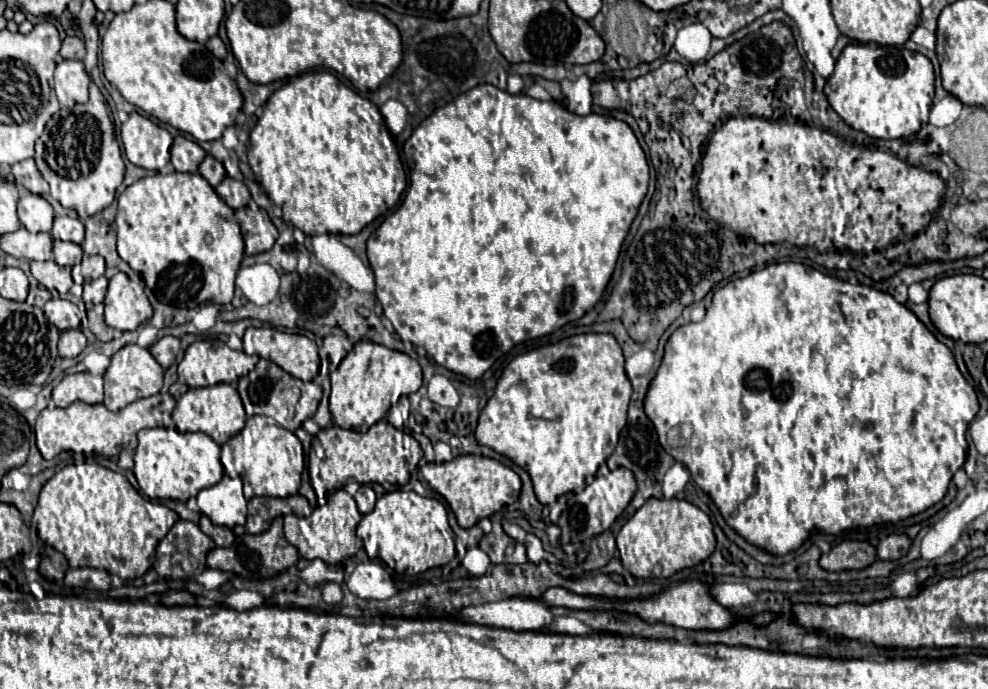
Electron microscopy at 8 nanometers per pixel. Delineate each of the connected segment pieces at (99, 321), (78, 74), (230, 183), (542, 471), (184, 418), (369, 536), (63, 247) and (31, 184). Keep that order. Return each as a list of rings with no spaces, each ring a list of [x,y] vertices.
[[[104,301],[100,302],[100,304],[86,304],[86,310],[91,310],[92,312],[88,312],[88,328],[90,328],[90,332],[98,338],[98,340],[102,340],[102,342],[110,342],[112,340],[112,328],[104,322]]]
[[[62,60],[54,72],[54,90],[62,106],[74,106],[88,100],[90,76],[78,60]]]
[[[226,176],[226,178],[216,186],[216,194],[218,194],[230,208],[234,208],[234,210],[244,208],[244,206],[248,204],[248,200],[250,200],[248,188],[246,188],[242,182],[238,182],[238,180],[230,178],[230,176]]]
[[[578,334],[578,336],[570,336],[570,338],[564,338],[564,340],[556,342],[556,344],[540,346],[536,350],[530,350],[526,354],[520,354],[520,356],[516,356],[506,366],[506,370],[502,372],[502,376],[500,376],[500,380],[496,384],[494,396],[488,400],[486,408],[480,412],[478,426],[476,426],[476,442],[482,444],[482,446],[488,446],[492,450],[496,450],[502,456],[508,456],[514,464],[518,464],[520,468],[524,468],[530,474],[532,482],[534,482],[534,492],[536,492],[538,500],[542,504],[554,504],[558,496],[562,496],[566,492],[572,492],[578,486],[584,486],[586,484],[586,478],[588,476],[594,476],[596,470],[600,468],[600,464],[604,464],[606,458],[614,452],[616,442],[618,442],[618,436],[620,436],[620,430],[626,424],[626,410],[628,410],[630,394],[632,394],[632,386],[630,386],[630,380],[628,380],[628,376],[624,372],[622,348],[620,348],[620,344],[616,342],[616,338],[612,334]]]
[[[214,384],[214,386],[188,390],[178,400],[178,404],[172,412],[172,420],[180,432],[204,432],[214,442],[224,444],[244,428],[246,412],[244,412],[242,400],[232,384]]]
[[[396,490],[396,492],[384,494],[376,502],[374,510],[362,516],[358,524],[358,536],[362,538],[364,550],[372,560],[382,560],[398,574],[420,574],[428,568],[444,566],[456,556],[454,533],[450,530],[446,508],[436,498],[424,498],[424,496],[418,496],[416,492]]]
[[[54,242],[54,260],[60,266],[74,266],[82,260],[82,248],[72,242]]]
[[[22,160],[12,166],[12,174],[16,178],[16,184],[26,188],[32,194],[46,194],[48,192],[48,182],[42,178],[38,172],[34,160]]]

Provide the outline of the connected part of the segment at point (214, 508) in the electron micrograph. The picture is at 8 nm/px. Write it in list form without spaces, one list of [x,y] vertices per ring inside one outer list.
[[[224,476],[218,484],[198,492],[200,512],[220,526],[244,526],[246,522],[246,498],[242,494],[240,478]]]

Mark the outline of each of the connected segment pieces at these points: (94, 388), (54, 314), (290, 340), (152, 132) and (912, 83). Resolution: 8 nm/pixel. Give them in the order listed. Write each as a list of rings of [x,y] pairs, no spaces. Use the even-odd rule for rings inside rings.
[[[90,372],[64,376],[62,382],[52,390],[52,402],[60,408],[66,408],[76,400],[86,404],[100,404],[102,398],[102,378]]]
[[[48,300],[44,304],[44,314],[46,318],[62,332],[70,328],[80,328],[80,318],[76,316],[76,306],[68,300]]]
[[[248,328],[242,342],[246,354],[268,358],[298,380],[314,380],[318,376],[318,346],[302,334],[288,334],[276,328]]]
[[[132,112],[120,128],[126,158],[146,170],[162,170],[170,162],[172,136],[150,118]]]
[[[848,44],[836,60],[836,68],[826,82],[830,106],[842,120],[874,138],[906,138],[928,122],[928,112],[934,98],[934,68],[932,62],[904,46],[884,48],[878,44]]]

